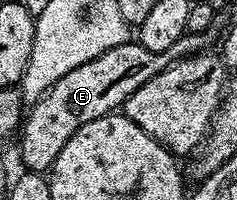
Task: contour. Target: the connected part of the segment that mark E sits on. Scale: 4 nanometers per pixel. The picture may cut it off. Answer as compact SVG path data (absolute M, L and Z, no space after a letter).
M187 32L178 39L178 43L174 43L174 47L170 47L164 53L146 51L146 47L138 43L119 45L98 55L98 59L90 59L90 63L82 63L82 67L74 67L74 71L66 71L66 75L62 75L62 79L58 79L54 87L46 90L37 101L31 102L23 118L22 128L18 133L23 168L39 174L51 170L54 159L58 159L58 151L66 147L74 131L78 131L94 119L119 110L125 99L134 95L138 87L142 87L142 83L154 79L158 71L170 67L172 62L205 52L211 46L208 44L211 43L212 36L211 32Z

